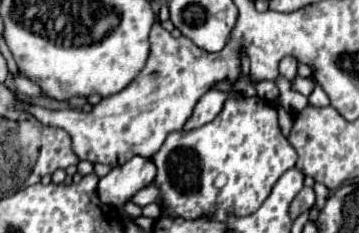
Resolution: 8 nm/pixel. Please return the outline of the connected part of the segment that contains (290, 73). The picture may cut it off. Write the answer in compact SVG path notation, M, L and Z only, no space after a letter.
M287 56L279 64L279 74L285 76L287 80L293 80L297 76L297 60L293 56Z

